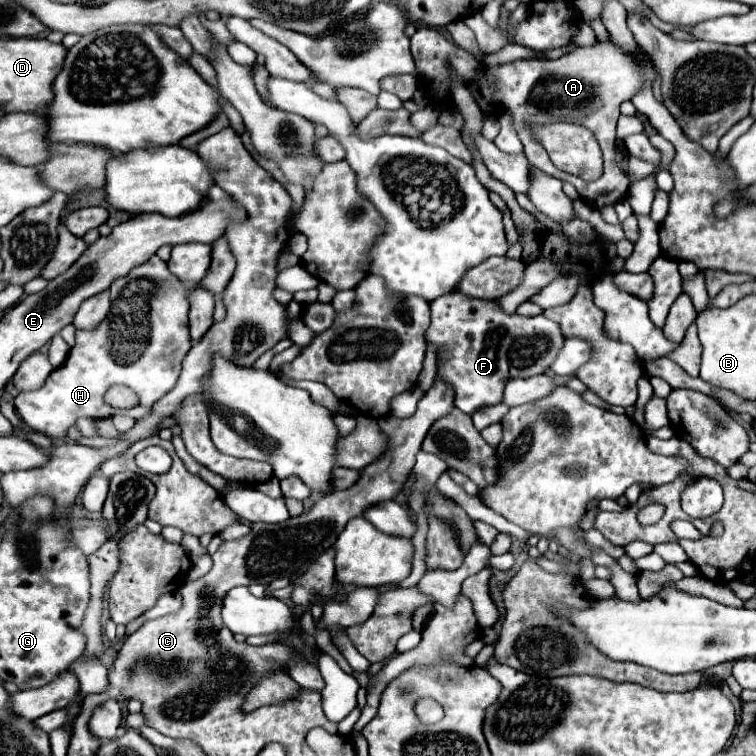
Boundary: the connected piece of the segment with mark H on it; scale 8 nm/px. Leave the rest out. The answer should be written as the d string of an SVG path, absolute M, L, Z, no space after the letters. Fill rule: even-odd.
M157 256L135 266L127 276L115 278L109 288L111 310L107 318L97 330L77 330L77 344L69 350L65 364L55 368L39 390L17 394L15 410L19 418L33 432L61 440L81 416L101 420L125 414L135 420L151 414L151 406L173 390L181 372L181 362L191 348L187 290L189 288L173 276L167 264ZM113 384L125 384L135 390L139 394L139 406L131 410L107 406L103 394Z

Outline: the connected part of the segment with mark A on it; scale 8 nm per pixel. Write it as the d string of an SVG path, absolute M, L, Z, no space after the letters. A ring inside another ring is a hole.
M429 26L417 28L411 38L411 52L417 66L417 76L425 78L425 90L433 102L449 100L449 92L453 88L453 74L457 74L463 84L469 84L469 90L475 96L481 112L491 114L493 104L501 104L505 110L511 112L515 132L525 146L525 156L531 166L543 170L549 176L571 182L579 198L595 206L597 210L603 210L605 206L615 206L619 200L623 200L629 188L629 180L613 166L613 144L619 104L631 100L631 96L641 90L645 80L655 80L657 72L653 66L637 66L633 58L625 56L613 42L595 42L593 46L577 48L575 52L561 56L559 60L515 60L491 66L467 52L465 48L453 44L439 30ZM547 122L575 122L587 126L595 134L605 160L603 176L597 182L585 184L577 176L565 174L551 164L545 148L541 148L541 144L537 144L527 130L527 124Z

